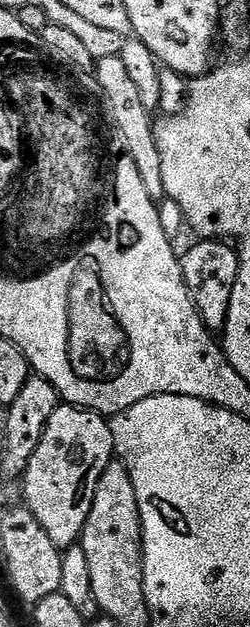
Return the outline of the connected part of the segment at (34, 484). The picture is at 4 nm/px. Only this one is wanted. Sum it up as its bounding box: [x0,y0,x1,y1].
[24,405,115,549]

